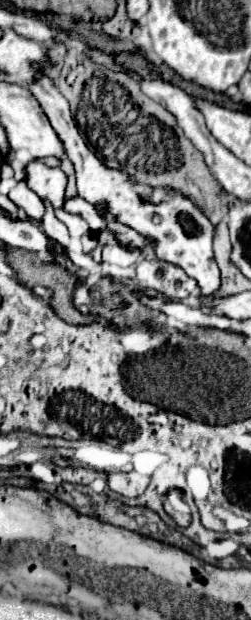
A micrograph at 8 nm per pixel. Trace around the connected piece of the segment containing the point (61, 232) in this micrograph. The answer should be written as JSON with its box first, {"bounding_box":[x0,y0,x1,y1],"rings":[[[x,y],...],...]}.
{"bounding_box":[42,201,83,251],"rings":[[[44,201],[43,203],[46,207],[46,213],[42,219],[43,232],[57,240],[63,247],[81,249],[83,251],[80,241],[73,239],[69,235],[67,227],[55,217],[52,205],[48,201]]]}

